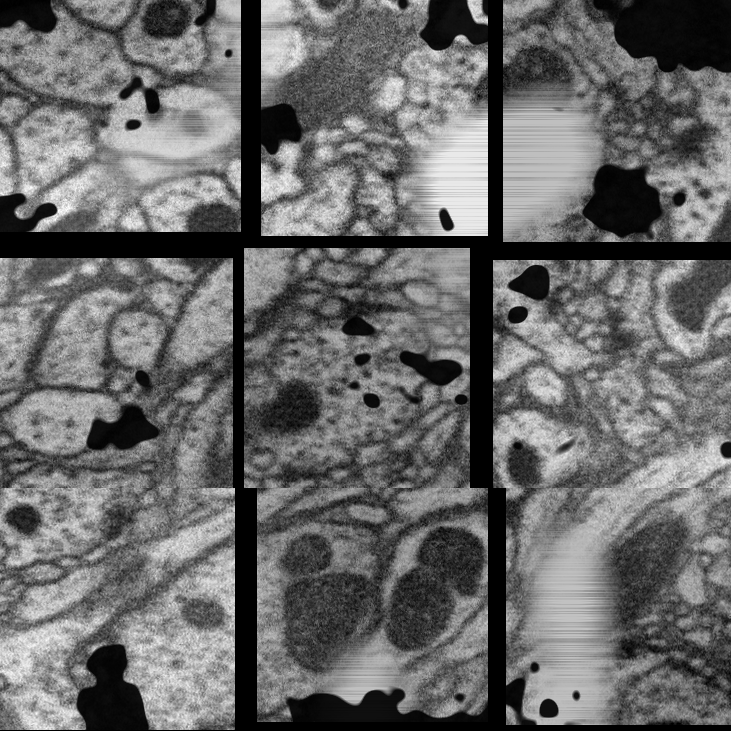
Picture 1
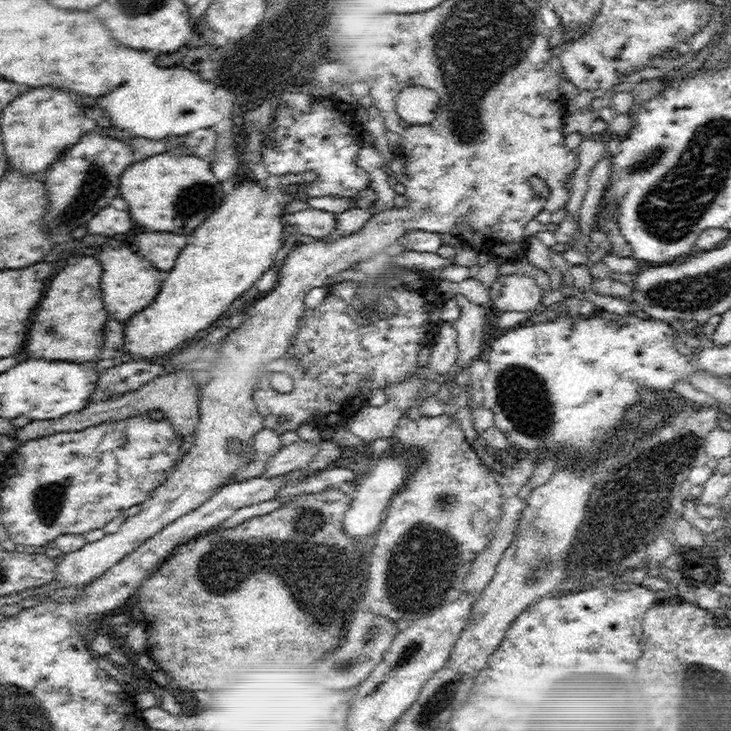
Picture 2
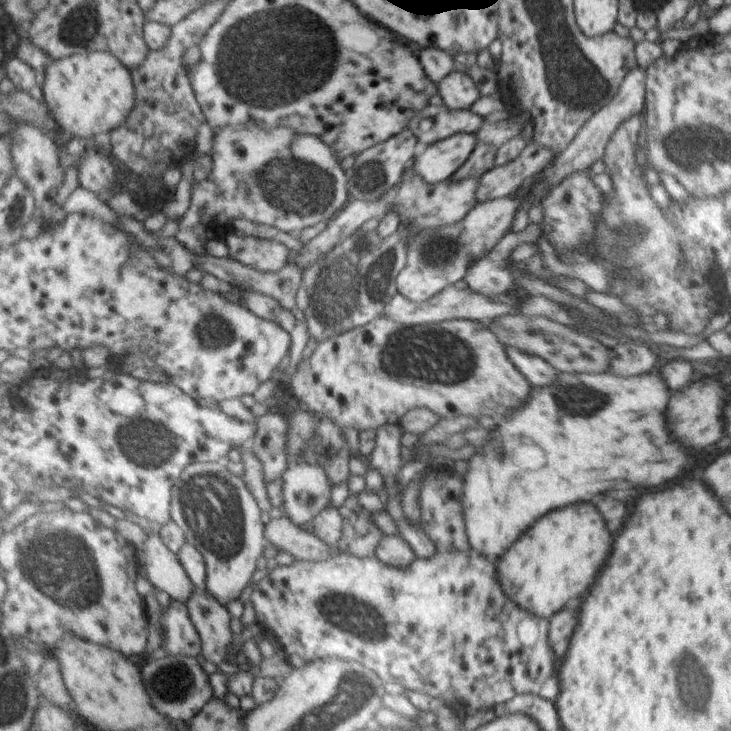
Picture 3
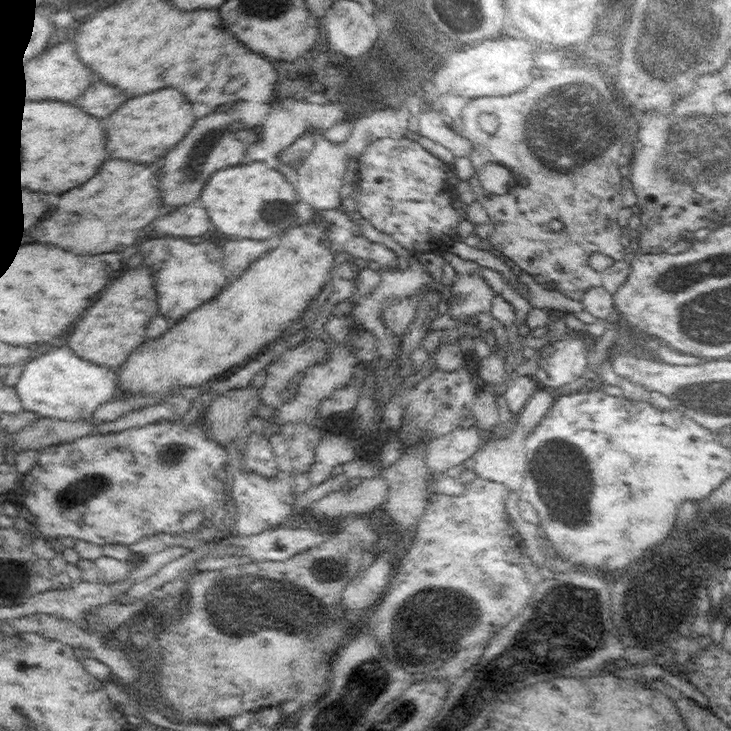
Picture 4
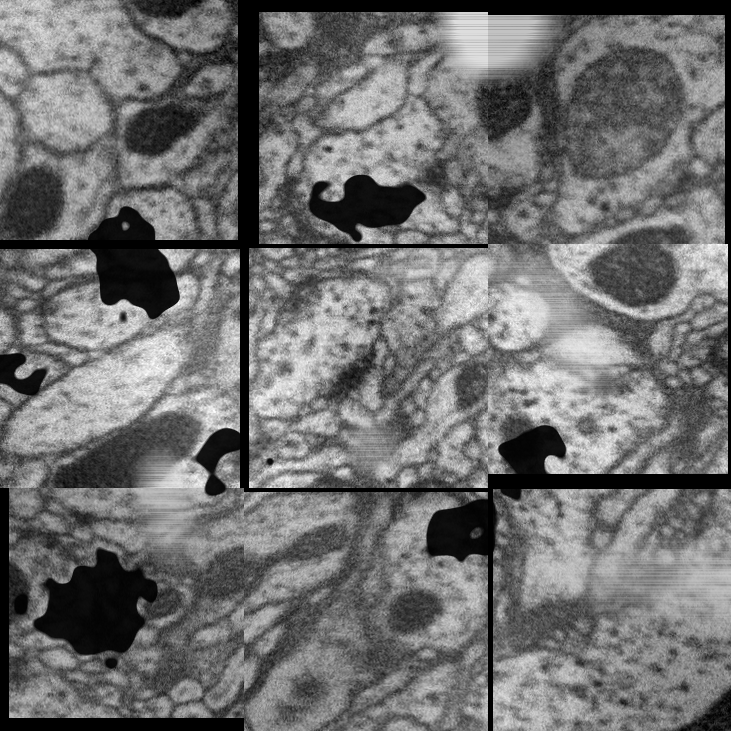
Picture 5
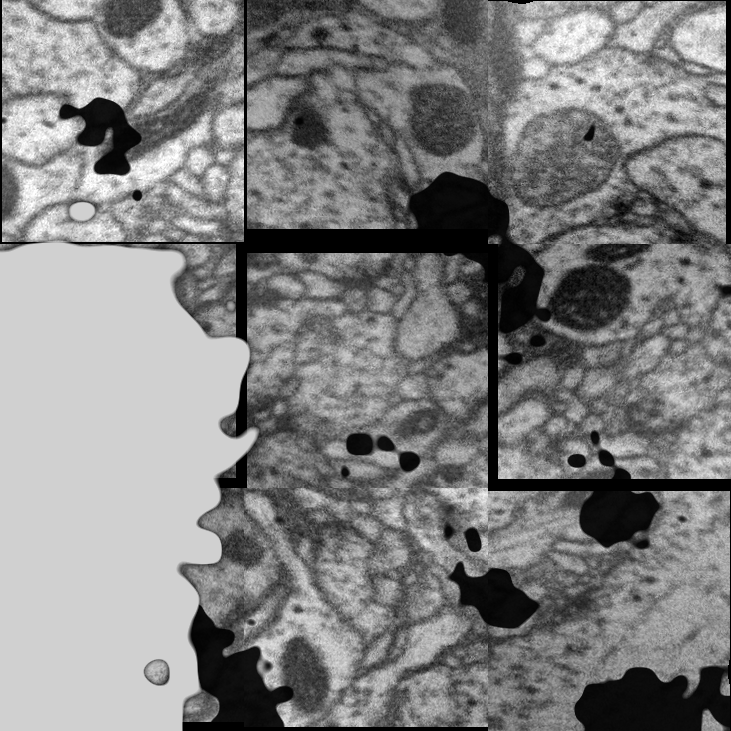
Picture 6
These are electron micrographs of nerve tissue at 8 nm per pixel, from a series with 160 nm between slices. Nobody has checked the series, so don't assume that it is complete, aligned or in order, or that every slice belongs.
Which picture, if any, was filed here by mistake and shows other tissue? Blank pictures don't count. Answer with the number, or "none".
3

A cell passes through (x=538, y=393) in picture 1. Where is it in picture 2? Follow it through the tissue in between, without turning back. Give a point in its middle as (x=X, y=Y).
(x=516, y=292)

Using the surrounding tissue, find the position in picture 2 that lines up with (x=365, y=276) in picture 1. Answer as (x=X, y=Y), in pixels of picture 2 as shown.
(x=373, y=228)

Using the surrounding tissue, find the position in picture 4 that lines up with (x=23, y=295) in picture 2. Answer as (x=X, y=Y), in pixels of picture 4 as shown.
(x=95, y=287)

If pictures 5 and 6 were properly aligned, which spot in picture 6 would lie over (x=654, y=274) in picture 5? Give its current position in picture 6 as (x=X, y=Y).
(x=620, y=301)

